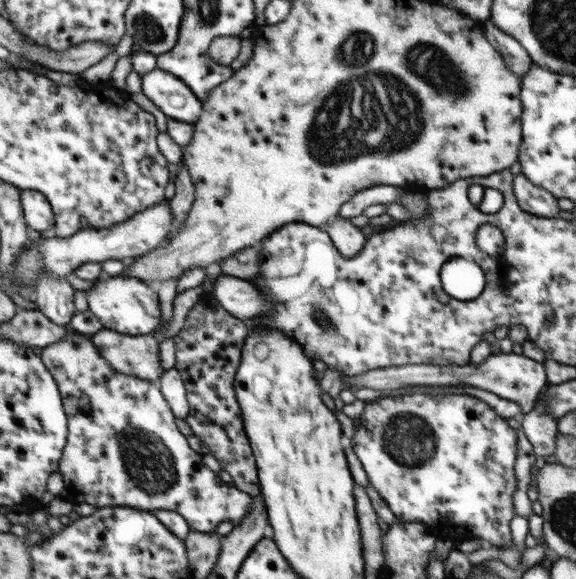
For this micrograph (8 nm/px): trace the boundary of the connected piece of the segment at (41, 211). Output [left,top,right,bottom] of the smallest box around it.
[21,190,56,233]

